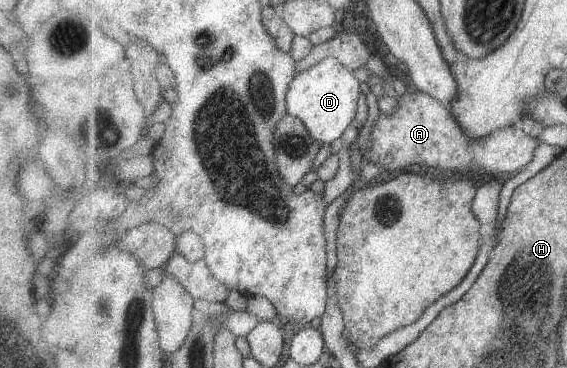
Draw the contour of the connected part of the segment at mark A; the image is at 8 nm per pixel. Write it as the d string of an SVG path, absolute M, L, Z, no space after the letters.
M423 91L405 92L399 99L398 108L392 114L383 114L380 112L377 118L377 124L373 128L371 134L371 142L369 142L369 152L367 152L367 162L379 166L387 172L395 172L395 170L406 170L407 172L420 172L422 168L427 170L439 170L439 172L453 172L455 174L475 174L475 177L492 176L492 177L510 177L514 173L523 170L537 152L537 146L541 144L538 137L532 138L525 128L513 128L508 126L503 130L495 130L485 138L477 138L473 140L461 126L459 121L453 116L449 105L433 98L430 94Z

